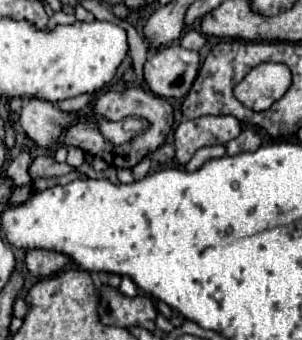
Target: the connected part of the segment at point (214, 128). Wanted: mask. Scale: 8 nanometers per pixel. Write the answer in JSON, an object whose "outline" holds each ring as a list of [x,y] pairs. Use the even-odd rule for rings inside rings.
{"outline":[[[202,116],[198,120],[184,120],[174,132],[174,158],[184,166],[198,148],[228,144],[238,134],[240,122],[232,116]]]}

